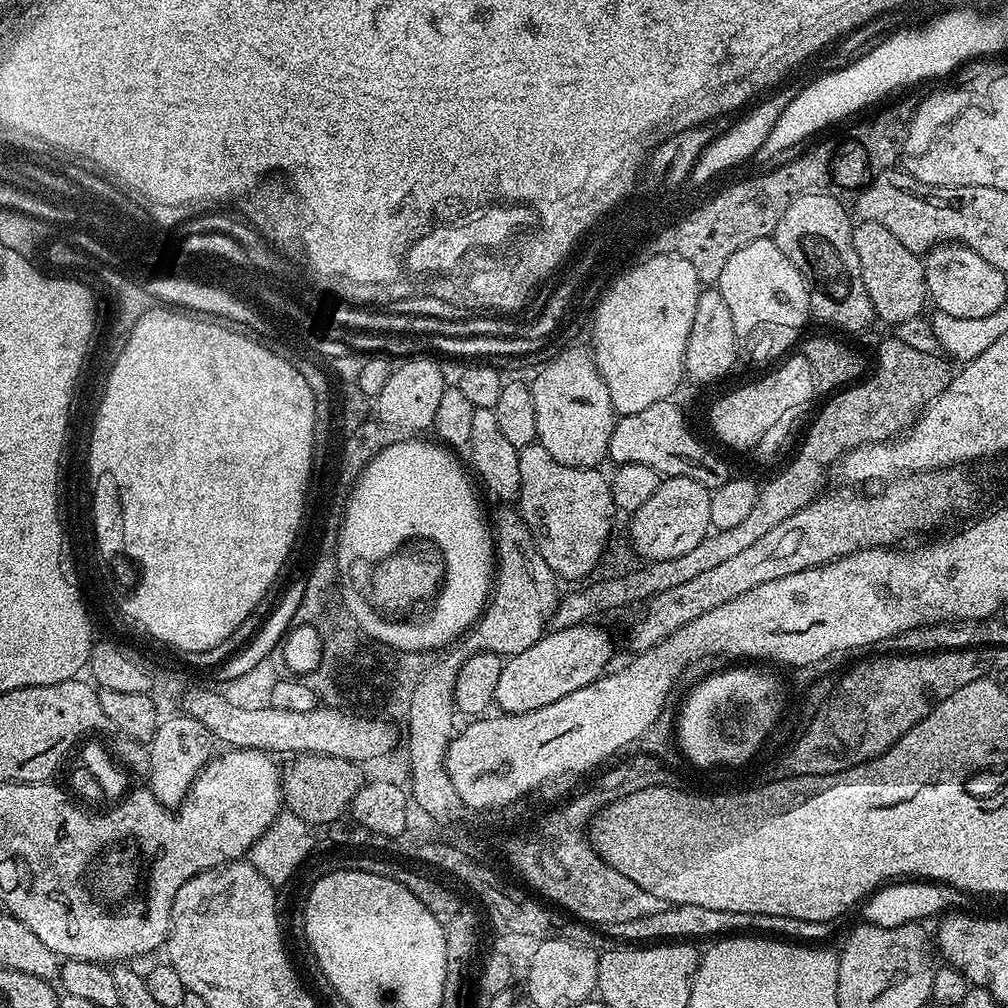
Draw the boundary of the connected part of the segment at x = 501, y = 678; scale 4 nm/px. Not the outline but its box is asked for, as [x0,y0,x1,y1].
[494,622,612,713]

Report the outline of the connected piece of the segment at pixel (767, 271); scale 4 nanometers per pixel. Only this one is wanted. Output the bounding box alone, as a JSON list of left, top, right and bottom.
[718,239,810,360]

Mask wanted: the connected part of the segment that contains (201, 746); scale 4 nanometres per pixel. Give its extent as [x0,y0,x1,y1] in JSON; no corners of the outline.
[147,714,216,810]

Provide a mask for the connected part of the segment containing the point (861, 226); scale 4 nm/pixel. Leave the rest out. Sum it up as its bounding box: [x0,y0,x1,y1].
[852,220,929,326]

